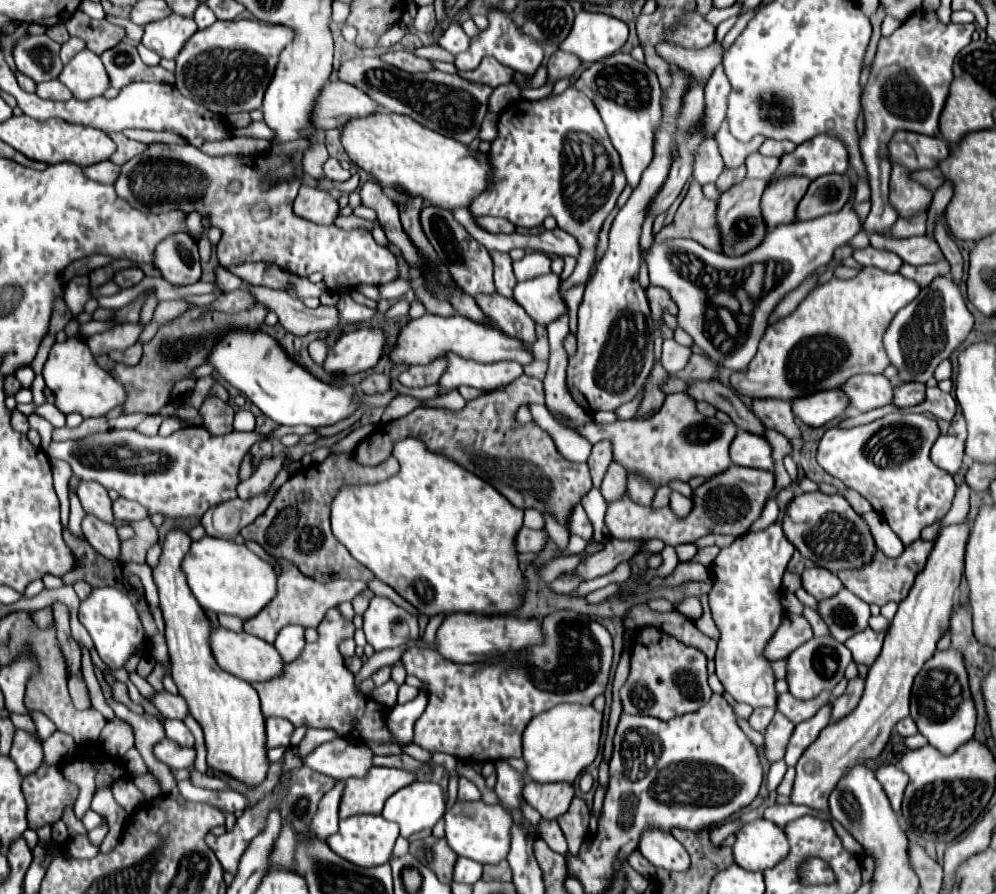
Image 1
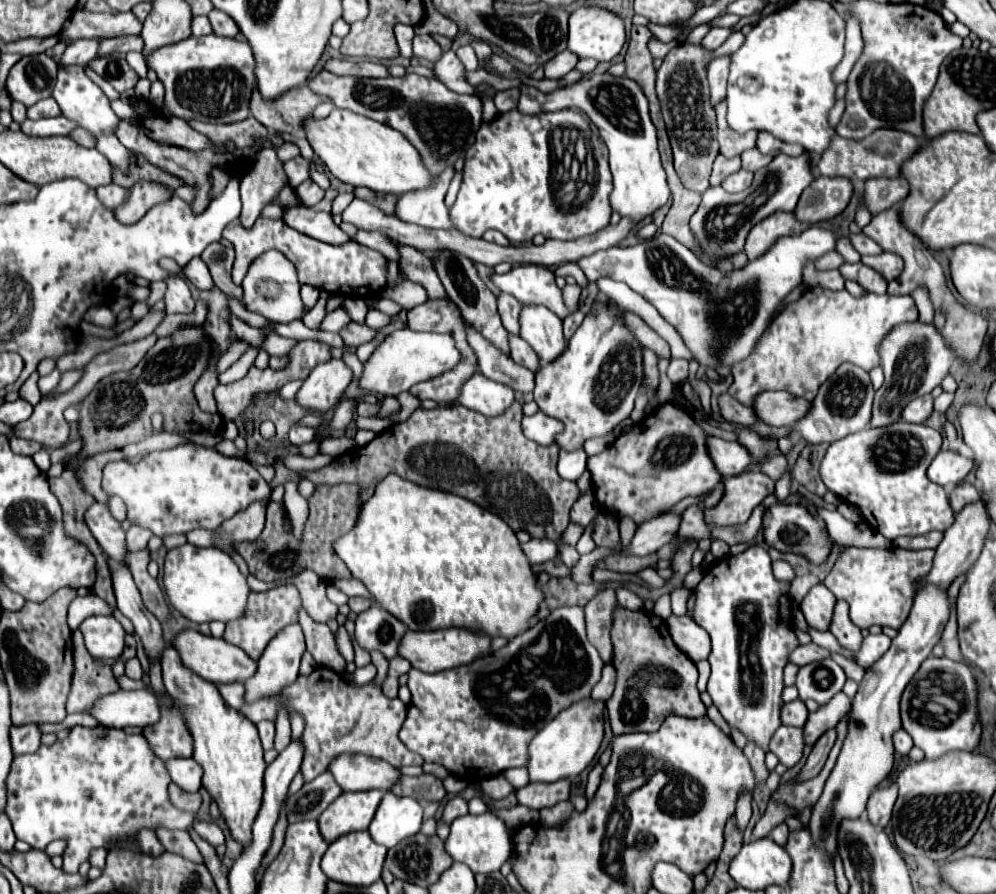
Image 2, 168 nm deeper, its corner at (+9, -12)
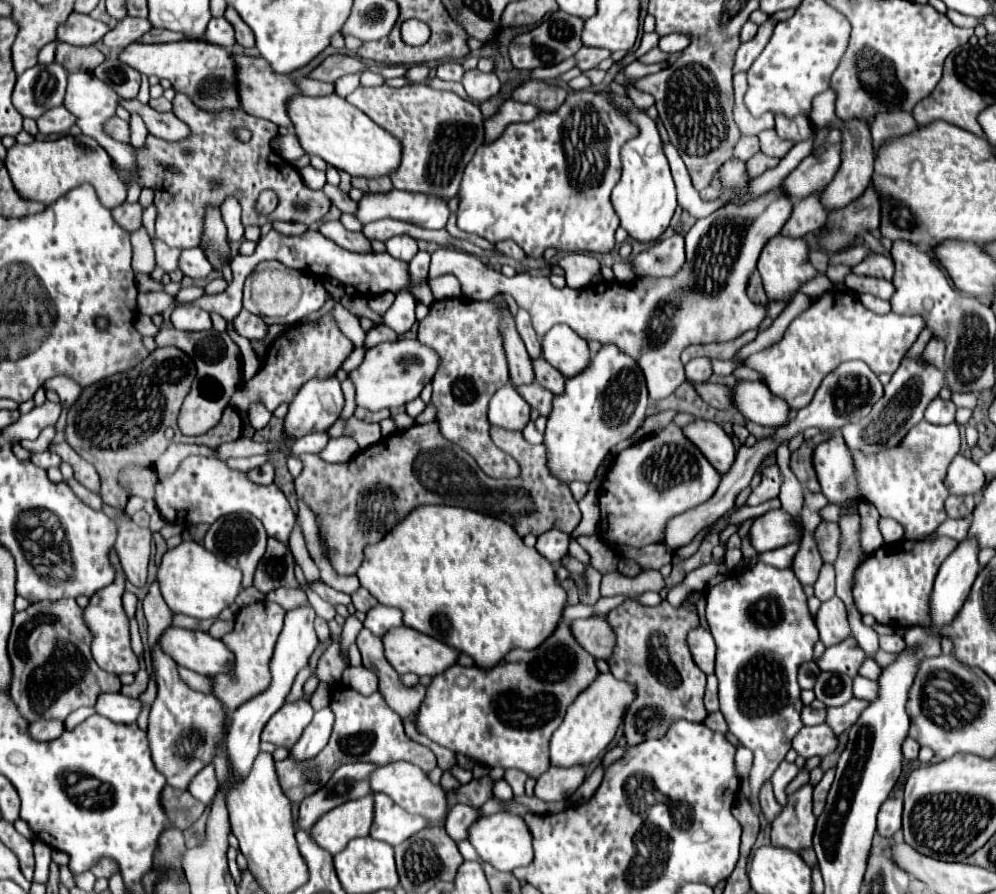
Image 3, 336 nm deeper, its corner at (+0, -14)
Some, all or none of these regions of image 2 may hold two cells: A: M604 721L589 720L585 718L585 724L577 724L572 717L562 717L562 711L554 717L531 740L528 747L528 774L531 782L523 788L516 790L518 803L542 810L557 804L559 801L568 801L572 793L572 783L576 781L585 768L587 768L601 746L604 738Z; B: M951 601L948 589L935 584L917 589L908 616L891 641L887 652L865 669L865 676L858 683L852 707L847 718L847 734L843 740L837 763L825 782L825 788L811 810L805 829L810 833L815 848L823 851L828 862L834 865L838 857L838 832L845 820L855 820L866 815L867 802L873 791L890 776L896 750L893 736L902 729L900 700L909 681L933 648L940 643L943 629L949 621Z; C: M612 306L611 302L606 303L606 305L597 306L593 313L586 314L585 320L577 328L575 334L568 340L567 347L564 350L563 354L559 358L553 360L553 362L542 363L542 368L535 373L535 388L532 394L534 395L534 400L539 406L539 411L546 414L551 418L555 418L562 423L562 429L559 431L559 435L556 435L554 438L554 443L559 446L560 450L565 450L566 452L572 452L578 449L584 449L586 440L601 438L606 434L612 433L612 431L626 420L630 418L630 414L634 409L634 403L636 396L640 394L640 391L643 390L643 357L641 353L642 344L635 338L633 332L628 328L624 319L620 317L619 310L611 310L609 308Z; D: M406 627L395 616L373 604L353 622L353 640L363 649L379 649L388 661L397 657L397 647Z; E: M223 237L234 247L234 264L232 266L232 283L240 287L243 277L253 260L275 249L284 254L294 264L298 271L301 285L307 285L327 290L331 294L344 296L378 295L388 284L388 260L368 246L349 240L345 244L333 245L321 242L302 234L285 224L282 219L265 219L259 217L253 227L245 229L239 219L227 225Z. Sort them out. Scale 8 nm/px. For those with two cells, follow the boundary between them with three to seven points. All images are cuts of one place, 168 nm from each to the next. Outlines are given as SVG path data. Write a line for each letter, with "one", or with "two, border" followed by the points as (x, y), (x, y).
A: two, border (573, 780), (571, 778), (561, 778), (550, 782), (531, 781)
B: one
C: one
D: one
E: one

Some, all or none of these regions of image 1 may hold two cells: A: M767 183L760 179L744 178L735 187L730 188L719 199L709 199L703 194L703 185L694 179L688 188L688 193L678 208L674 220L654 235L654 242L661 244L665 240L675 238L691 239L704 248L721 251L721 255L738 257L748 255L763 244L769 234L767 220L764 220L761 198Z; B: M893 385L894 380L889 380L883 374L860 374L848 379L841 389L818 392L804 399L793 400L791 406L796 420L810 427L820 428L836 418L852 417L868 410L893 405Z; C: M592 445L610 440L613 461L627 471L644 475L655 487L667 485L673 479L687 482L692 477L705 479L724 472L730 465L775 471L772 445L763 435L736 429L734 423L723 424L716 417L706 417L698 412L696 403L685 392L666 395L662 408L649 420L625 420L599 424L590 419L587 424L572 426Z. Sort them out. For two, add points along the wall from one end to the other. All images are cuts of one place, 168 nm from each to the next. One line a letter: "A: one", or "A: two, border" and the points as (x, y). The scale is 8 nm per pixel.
A: two, border (716, 200), (716, 228), (721, 250)
B: two, border (841, 388), (850, 401), (850, 405), (844, 412), (846, 416)
C: two, border (739, 431), (728, 449), (728, 455), (732, 464)

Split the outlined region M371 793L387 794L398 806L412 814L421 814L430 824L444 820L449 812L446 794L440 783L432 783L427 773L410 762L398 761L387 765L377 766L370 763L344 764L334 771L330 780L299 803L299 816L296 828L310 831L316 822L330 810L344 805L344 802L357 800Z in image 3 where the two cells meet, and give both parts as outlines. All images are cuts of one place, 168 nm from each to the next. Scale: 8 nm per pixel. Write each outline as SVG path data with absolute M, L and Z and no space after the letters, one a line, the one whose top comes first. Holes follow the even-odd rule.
M398 761L387 765L377 766L369 774L368 782L373 793L387 794L398 806L412 814L421 814L430 824L444 820L449 812L446 794L440 783L432 783L427 773L410 762Z
M370 763L344 764L334 771L330 780L299 803L296 828L310 831L316 822L330 810L373 793L368 782L369 774L376 765Z

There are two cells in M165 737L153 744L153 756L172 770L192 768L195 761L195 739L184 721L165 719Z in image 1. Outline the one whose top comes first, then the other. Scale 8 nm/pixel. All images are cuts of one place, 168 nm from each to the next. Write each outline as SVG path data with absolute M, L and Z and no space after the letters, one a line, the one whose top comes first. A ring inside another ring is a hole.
M165 719L165 737L174 740L177 744L186 747L194 747L195 739L189 728L184 725L184 721L175 719Z
M164 737L157 744L153 744L153 756L172 771L192 768L196 751L194 747L181 746L174 740Z

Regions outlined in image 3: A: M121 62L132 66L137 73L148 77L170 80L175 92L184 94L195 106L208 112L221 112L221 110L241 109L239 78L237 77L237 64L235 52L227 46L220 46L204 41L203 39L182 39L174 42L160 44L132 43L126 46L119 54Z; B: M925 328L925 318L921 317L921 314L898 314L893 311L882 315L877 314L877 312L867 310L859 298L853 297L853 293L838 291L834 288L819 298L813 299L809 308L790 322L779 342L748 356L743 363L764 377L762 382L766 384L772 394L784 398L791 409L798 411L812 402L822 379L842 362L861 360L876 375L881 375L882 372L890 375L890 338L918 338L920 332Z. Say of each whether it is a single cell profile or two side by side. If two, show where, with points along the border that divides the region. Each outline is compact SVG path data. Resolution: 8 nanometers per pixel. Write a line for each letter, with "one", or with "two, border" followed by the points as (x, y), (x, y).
A: one
B: one

